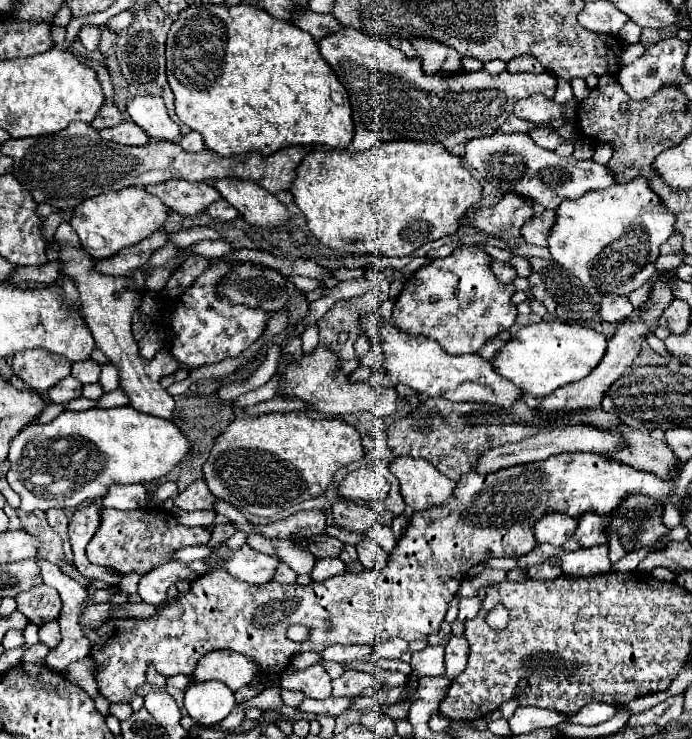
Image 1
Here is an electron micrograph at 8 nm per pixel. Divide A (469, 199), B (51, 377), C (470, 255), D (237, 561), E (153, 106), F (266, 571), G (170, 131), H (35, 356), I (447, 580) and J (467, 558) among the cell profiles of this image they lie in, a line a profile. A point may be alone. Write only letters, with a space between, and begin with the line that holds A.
A
B H
C
D F
E G
I J

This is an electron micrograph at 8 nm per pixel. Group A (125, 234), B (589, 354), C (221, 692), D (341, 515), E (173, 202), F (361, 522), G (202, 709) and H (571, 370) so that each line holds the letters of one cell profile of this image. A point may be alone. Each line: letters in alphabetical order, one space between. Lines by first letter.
A
B H
C G
D F
E

